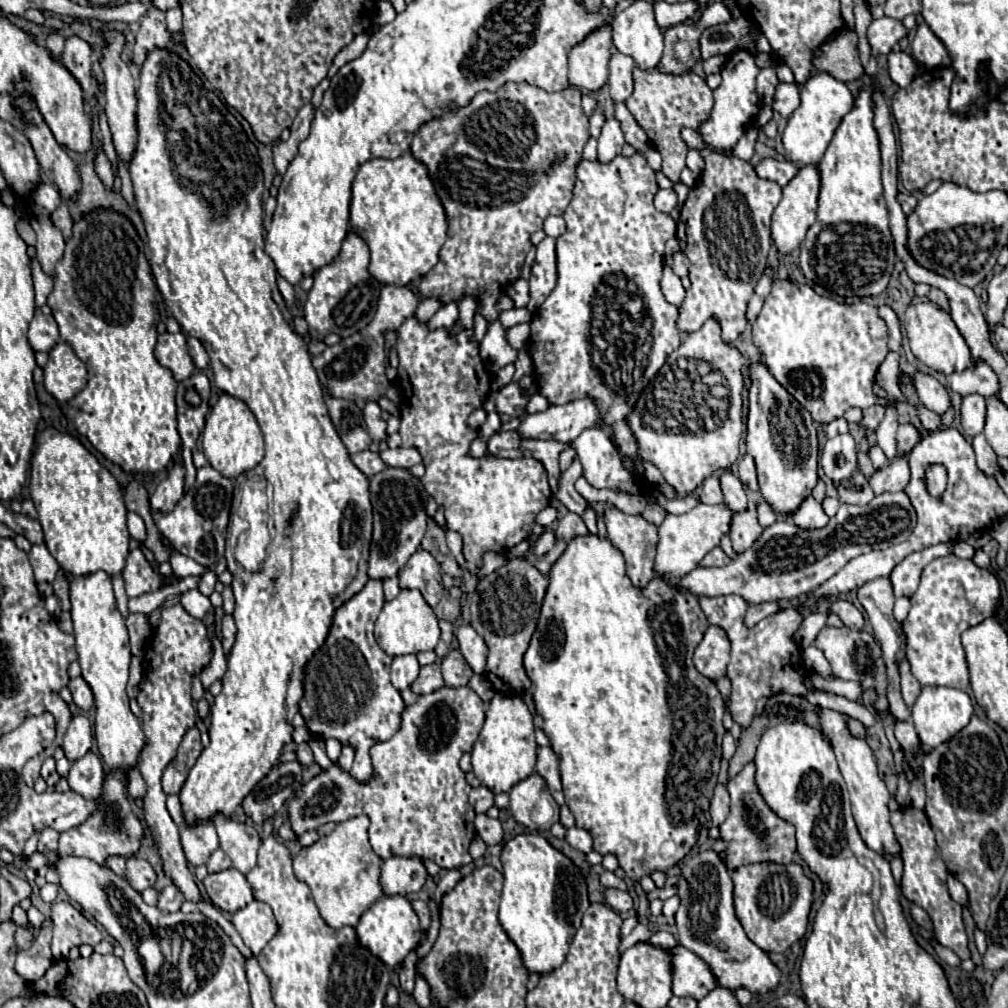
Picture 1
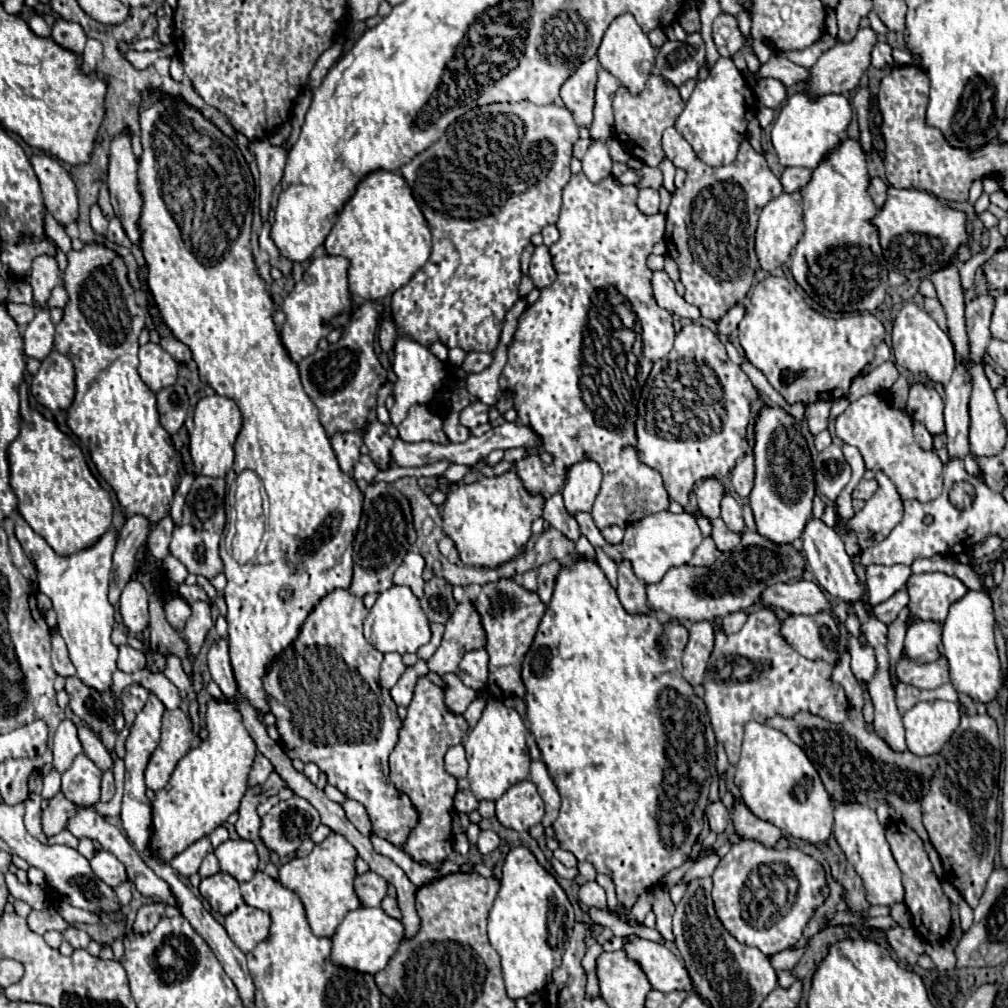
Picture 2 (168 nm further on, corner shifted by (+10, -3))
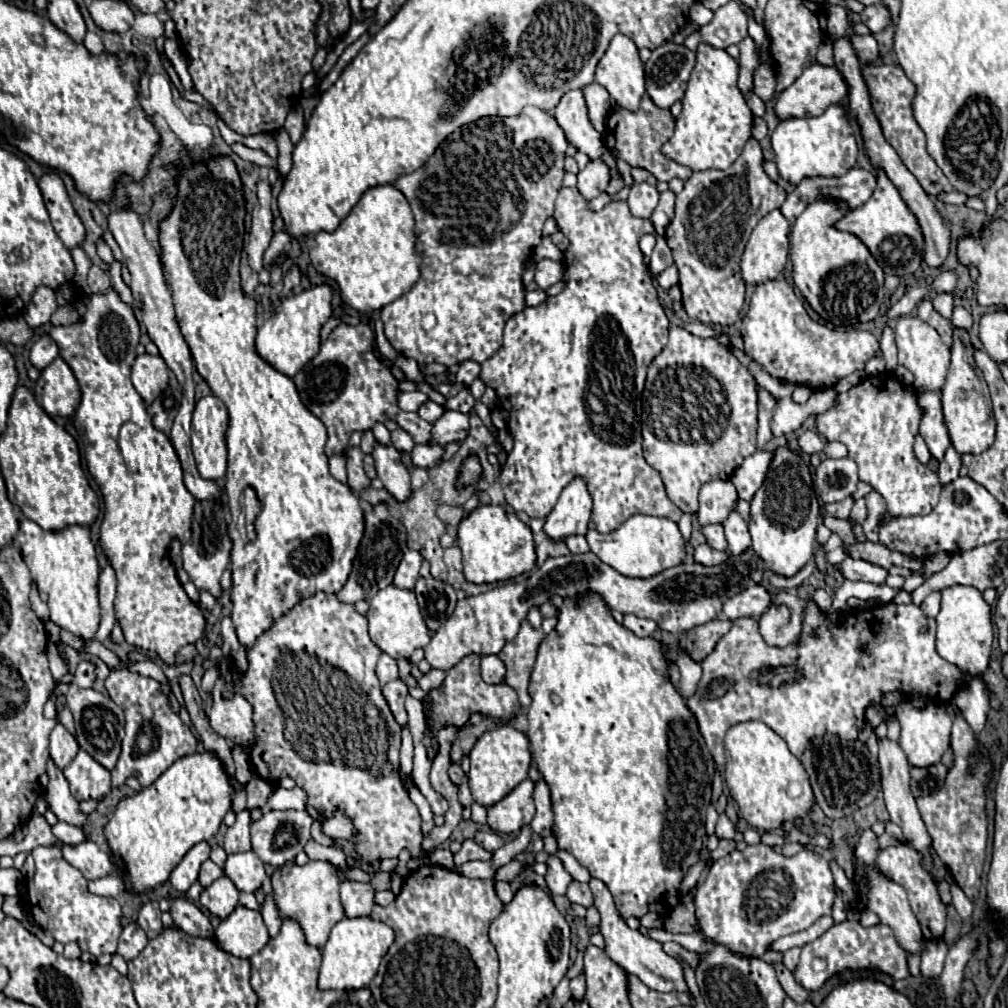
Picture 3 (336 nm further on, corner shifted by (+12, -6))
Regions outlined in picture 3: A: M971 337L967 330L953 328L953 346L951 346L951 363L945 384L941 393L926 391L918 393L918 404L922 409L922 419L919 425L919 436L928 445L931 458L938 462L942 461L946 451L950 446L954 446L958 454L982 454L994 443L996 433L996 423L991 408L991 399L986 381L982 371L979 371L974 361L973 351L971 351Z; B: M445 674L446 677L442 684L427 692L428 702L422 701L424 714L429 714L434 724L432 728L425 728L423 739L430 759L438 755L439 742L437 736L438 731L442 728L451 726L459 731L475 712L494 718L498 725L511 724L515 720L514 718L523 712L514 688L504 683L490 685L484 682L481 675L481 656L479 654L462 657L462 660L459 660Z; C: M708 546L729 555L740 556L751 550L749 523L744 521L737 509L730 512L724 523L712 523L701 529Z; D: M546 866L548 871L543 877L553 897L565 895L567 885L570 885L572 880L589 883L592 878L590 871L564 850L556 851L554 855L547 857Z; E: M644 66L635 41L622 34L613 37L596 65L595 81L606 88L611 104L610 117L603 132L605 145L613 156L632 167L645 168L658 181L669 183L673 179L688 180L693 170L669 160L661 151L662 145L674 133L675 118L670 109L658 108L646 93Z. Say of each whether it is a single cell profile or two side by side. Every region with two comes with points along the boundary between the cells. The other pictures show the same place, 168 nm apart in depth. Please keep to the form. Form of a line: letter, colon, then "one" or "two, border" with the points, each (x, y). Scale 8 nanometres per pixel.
A: two, border (940, 394), (942, 419), (951, 444)
B: one
C: two, border (723, 523), (722, 526), (728, 551)
D: two, border (553, 855), (563, 863), (566, 871), (573, 879)
E: two, border (645, 92), (636, 110), (627, 110), (624, 107), (611, 109)

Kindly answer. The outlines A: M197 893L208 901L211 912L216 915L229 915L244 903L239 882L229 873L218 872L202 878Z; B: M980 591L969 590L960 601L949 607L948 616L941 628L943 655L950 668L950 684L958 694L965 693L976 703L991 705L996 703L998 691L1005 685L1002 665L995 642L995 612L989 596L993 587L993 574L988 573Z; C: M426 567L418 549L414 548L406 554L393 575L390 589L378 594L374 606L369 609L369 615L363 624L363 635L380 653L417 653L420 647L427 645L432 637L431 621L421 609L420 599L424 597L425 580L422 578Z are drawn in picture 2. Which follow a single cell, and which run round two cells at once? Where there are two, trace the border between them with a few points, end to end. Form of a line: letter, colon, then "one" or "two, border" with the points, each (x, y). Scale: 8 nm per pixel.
A: one
B: one
C: two, border (393, 584), (405, 585), (419, 600)

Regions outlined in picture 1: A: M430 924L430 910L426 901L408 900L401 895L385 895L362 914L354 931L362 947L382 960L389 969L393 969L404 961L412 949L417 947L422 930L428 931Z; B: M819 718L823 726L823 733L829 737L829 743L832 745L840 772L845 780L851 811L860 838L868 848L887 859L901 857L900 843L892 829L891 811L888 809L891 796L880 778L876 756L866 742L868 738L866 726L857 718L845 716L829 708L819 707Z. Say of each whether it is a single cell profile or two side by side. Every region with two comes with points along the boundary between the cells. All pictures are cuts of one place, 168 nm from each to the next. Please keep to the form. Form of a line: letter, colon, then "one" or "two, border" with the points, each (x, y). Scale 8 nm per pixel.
A: two, border (411, 900), (412, 909), (422, 929)
B: two, border (846, 716), (845, 721), (848, 730), (858, 737), (865, 739)

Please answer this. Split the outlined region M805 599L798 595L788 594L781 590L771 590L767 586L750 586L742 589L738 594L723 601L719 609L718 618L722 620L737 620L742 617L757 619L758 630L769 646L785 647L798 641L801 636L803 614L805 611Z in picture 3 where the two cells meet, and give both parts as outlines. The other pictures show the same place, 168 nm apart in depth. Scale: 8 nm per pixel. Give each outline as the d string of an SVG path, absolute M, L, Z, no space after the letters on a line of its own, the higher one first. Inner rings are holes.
M760 584L742 589L738 594L723 601L718 618L731 621L742 617L758 619L770 606L771 591L767 586Z
M772 590L770 606L757 619L758 630L769 646L785 647L801 636L805 599L781 590Z

